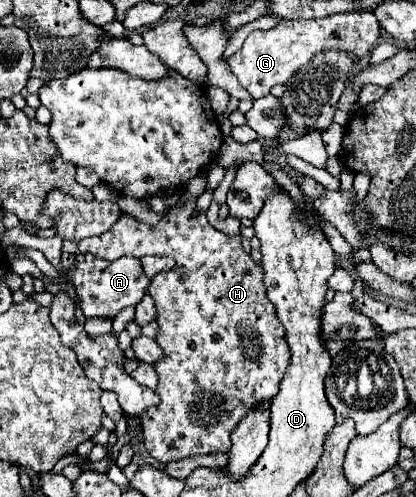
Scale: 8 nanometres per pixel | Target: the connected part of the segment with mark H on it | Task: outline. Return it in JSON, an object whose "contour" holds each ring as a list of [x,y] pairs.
{"contour":[[[188,199],[182,205],[170,207],[166,215],[156,223],[148,225],[132,215],[122,215],[118,223],[102,233],[100,237],[88,237],[80,243],[66,241],[62,245],[64,253],[92,253],[106,261],[120,259],[124,255],[144,257],[144,255],[166,255],[176,261],[170,273],[160,273],[150,283],[150,295],[156,301],[158,311],[158,335],[156,341],[164,349],[164,359],[158,361],[158,389],[160,405],[146,409],[140,417],[142,435],[146,451],[162,463],[178,461],[192,455],[208,455],[230,449],[230,433],[236,425],[264,401],[278,395],[280,383],[290,367],[290,349],[284,339],[284,329],[278,323],[274,305],[266,297],[262,285],[262,269],[254,259],[242,249],[240,235],[226,235],[214,229],[206,213],[196,213],[196,199]]]}

